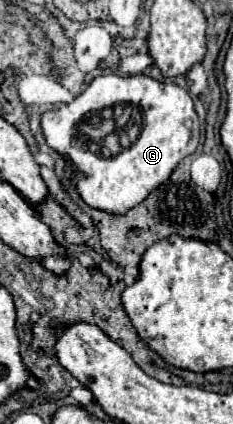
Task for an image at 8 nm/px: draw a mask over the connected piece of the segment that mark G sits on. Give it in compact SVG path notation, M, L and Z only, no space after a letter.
M101 75L75 97L75 101L47 111L41 117L47 145L63 155L79 171L77 191L89 207L107 213L125 213L139 205L153 189L169 179L177 163L195 153L199 143L199 119L189 93L175 83L161 83L147 75Z

